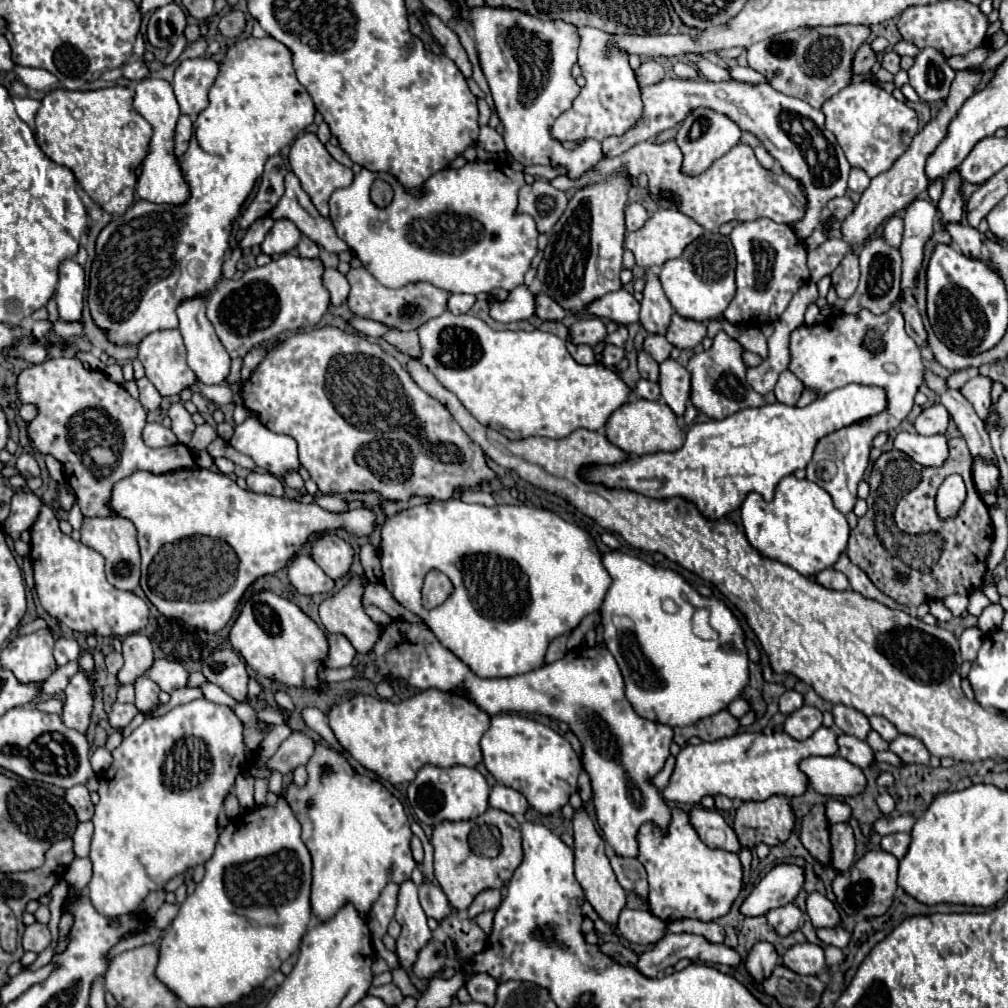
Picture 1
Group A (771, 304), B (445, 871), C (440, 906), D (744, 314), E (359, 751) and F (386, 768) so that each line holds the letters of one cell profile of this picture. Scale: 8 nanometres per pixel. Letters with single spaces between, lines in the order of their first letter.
A D
B
C
E F

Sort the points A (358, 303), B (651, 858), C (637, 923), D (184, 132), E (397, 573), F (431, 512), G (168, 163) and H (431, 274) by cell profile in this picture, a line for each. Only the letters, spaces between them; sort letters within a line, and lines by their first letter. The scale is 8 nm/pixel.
A
B
C
D
E F
G
H

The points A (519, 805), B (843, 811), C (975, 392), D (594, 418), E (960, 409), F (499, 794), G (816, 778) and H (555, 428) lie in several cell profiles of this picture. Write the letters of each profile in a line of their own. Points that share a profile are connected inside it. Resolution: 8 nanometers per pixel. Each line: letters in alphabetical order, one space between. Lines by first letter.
A F
B
C
D H
E
G

